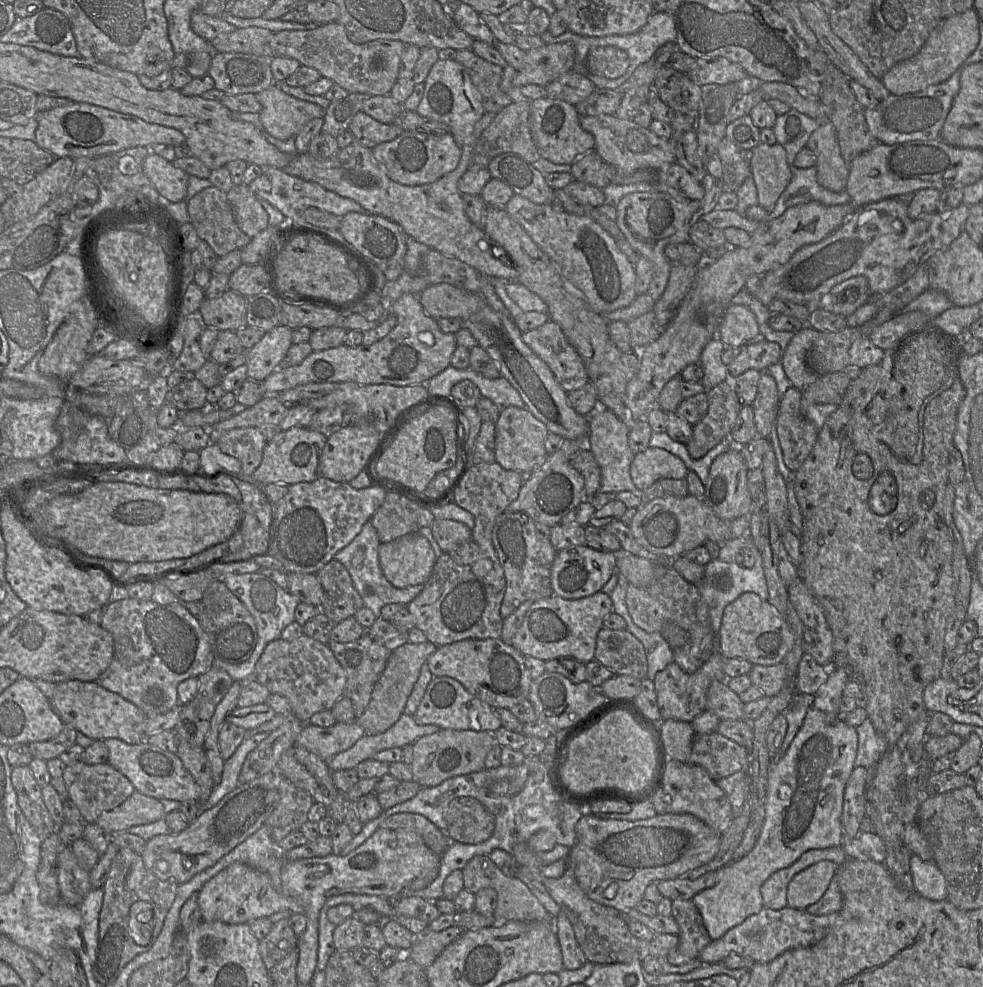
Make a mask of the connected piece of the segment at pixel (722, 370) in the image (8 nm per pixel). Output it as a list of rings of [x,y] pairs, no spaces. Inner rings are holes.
[[[718,337],[713,338],[703,349],[699,364],[703,369],[704,376],[701,384],[707,392],[720,382],[731,379],[728,367],[722,360],[723,352],[730,348],[739,348],[740,346],[729,346],[722,342]]]

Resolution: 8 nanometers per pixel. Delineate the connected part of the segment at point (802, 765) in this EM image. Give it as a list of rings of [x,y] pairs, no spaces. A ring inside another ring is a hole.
[[[809,707],[803,724],[786,752],[771,761],[764,803],[764,822],[753,849],[744,857],[715,871],[715,884],[697,893],[691,900],[701,914],[705,928],[712,940],[721,938],[728,930],[741,924],[747,917],[764,907],[761,886],[776,871],[789,867],[804,852],[811,849],[842,847],[848,859],[872,860],[884,863],[886,848],[876,833],[862,833],[854,839],[844,837],[842,807],[845,785],[854,769],[858,735],[856,728],[837,719],[828,722],[824,712]]]

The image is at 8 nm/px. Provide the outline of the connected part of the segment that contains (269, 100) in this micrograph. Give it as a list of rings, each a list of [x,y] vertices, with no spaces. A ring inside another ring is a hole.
[[[278,85],[256,95],[262,107],[260,118],[265,130],[280,140],[294,138],[306,123],[325,115],[323,107],[286,94]]]

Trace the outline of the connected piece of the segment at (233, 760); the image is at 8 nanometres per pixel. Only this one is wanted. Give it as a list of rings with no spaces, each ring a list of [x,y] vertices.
[[[259,733],[252,738],[245,738],[236,752],[224,763],[221,781],[216,784],[208,798],[201,805],[201,810],[215,806],[225,795],[239,786],[239,775],[247,756],[262,742],[270,733]]]

